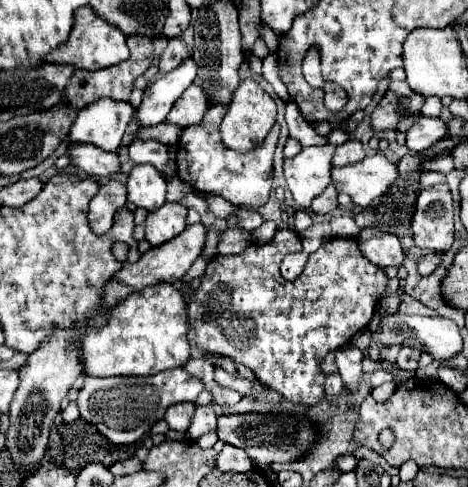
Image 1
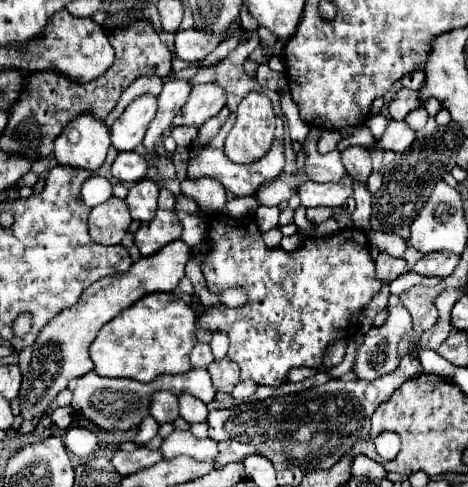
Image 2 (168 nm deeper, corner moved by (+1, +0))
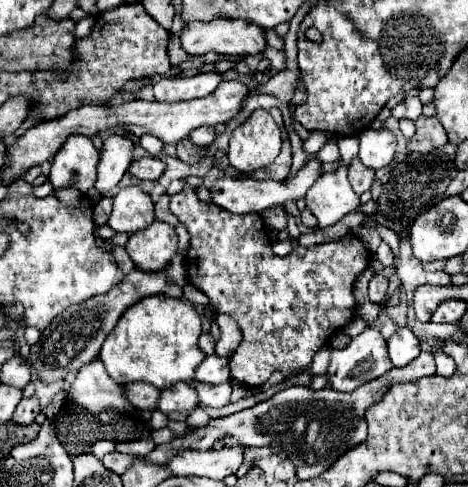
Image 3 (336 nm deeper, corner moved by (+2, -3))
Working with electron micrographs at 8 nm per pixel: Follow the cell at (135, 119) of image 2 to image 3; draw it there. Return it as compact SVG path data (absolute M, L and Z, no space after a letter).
M127 134L109 136L103 142L95 182L95 190L99 196L109 194L119 184L119 180L123 178L123 174L131 164L131 158L133 158L133 142L129 140Z

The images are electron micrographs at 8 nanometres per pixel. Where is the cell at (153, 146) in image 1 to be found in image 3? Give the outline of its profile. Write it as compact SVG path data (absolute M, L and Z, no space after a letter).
M205 72L197 76L185 76L185 78L163 78L153 84L155 90L155 100L159 102L181 102L181 100L191 100L191 98L201 98L211 94L219 82L221 82L219 72Z

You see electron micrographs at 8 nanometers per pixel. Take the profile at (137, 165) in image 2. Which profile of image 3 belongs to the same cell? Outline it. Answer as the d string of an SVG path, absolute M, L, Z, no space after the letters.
M153 156L135 160L135 162L129 166L129 172L131 172L135 178L141 178L141 180L159 180L165 170L167 170L165 162L159 160L159 158L153 158Z

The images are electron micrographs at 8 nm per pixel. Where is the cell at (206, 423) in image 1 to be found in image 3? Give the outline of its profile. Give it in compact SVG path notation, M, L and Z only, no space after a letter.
M177 382L177 384L169 386L169 388L163 388L161 396L159 396L159 402L157 402L157 408L163 414L193 412L197 406L199 406L197 392L187 382Z

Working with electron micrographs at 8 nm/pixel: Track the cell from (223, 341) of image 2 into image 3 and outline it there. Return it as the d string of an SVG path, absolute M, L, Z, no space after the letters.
M217 314L217 324L221 328L221 338L217 342L217 348L215 348L215 354L223 356L223 358L229 358L239 340L241 340L241 330L239 330L239 324L235 322L235 318L231 318L229 314Z

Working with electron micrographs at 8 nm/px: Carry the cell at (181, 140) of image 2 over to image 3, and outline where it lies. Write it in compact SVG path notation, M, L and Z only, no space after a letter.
M201 126L189 134L189 140L193 140L197 146L211 146L217 138L217 130L213 126Z

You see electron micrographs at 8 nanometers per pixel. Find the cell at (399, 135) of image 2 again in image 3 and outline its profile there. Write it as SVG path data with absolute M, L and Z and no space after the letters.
M363 130L361 136L361 148L359 148L359 160L367 168L383 168L389 166L389 162L395 156L395 136L389 130Z

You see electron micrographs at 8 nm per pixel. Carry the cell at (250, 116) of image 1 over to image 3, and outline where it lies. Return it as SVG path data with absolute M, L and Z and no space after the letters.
M255 110L251 118L239 126L231 140L227 158L239 174L267 168L281 152L281 128L267 110Z

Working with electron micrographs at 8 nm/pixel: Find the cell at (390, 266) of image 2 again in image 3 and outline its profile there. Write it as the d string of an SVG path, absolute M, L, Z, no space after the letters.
M377 274L369 284L369 300L371 302L383 302L385 294L387 294L387 278Z

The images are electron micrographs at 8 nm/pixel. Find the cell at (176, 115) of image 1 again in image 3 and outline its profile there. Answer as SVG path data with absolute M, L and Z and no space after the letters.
M223 80L223 84L219 84L219 88L215 92L211 92L209 96L193 98L193 100L185 100L185 102L177 102L177 104L133 100L133 102L125 102L121 106L81 106L61 118L47 120L45 124L41 122L41 124L29 128L11 148L7 148L9 164L5 164L1 168L3 184L11 184L13 180L17 180L17 176L21 176L21 172L29 170L31 166L51 160L59 152L59 148L67 142L67 138L73 134L83 134L83 136L93 138L99 132L105 132L111 128L121 128L123 132L131 132L135 136L151 134L151 136L159 138L161 142L175 144L177 140L187 138L193 128L217 126L217 124L227 124L229 120L233 120L243 110L243 102L245 102L247 94L249 94L249 90L243 82Z

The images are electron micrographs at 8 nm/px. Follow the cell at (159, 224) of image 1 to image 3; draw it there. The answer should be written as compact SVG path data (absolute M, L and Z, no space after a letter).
M155 220L143 232L129 236L125 250L133 260L135 268L143 272L161 272L177 252L175 228Z

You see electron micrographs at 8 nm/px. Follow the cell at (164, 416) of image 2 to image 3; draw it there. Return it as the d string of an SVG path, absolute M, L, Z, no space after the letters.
M127 382L123 384L125 396L127 400L131 400L131 404L139 410L155 410L157 408L157 400L159 400L159 390L151 384L143 384L143 382Z

